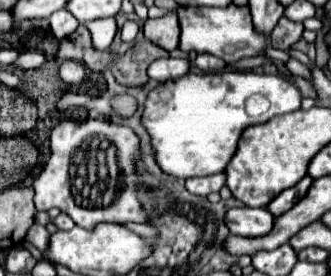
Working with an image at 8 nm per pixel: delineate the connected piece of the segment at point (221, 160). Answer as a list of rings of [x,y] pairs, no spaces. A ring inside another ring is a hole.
[[[224,71],[224,73],[208,73],[208,75],[188,73],[180,79],[162,83],[148,95],[142,123],[152,137],[158,165],[166,173],[178,179],[188,179],[188,177],[222,173],[228,161],[232,159],[232,155],[236,153],[236,143],[240,141],[246,127],[256,123],[266,123],[274,115],[292,113],[300,109],[300,103],[302,103],[300,89],[292,85],[288,79],[278,75],[258,75],[254,71]],[[248,99],[252,99],[252,115],[246,109]]]

